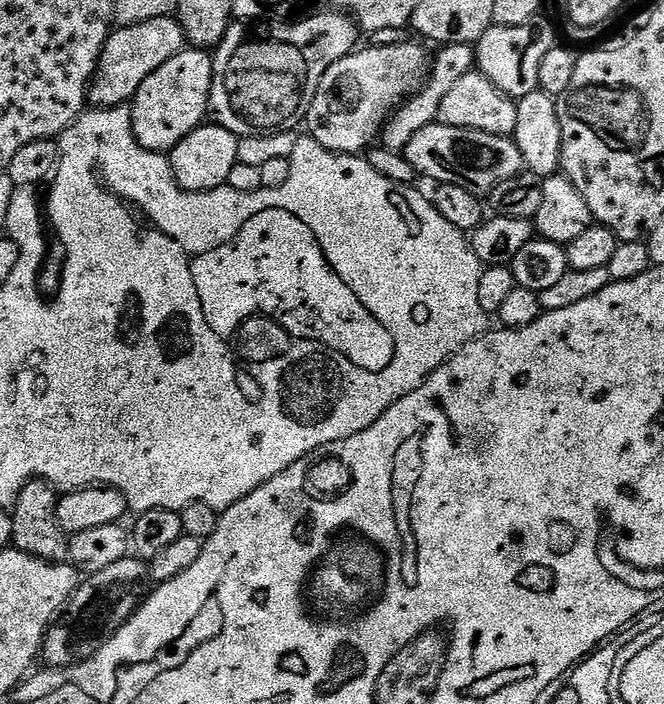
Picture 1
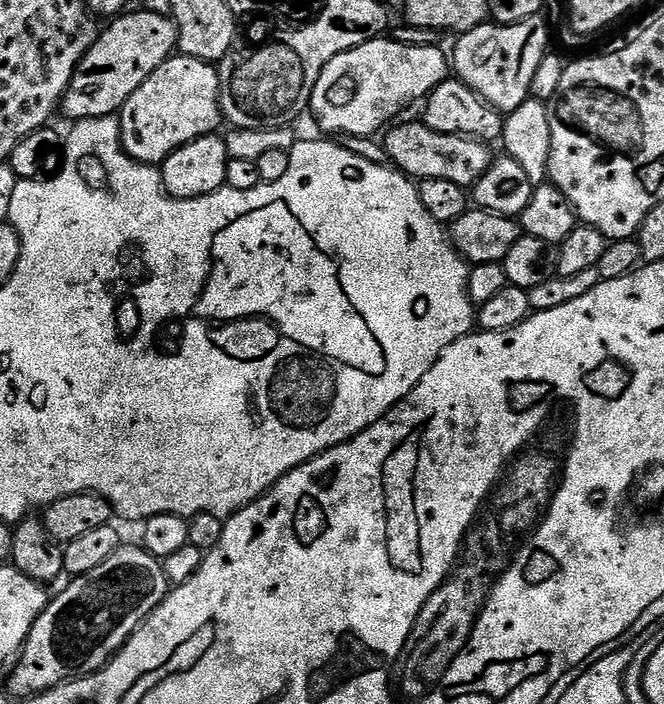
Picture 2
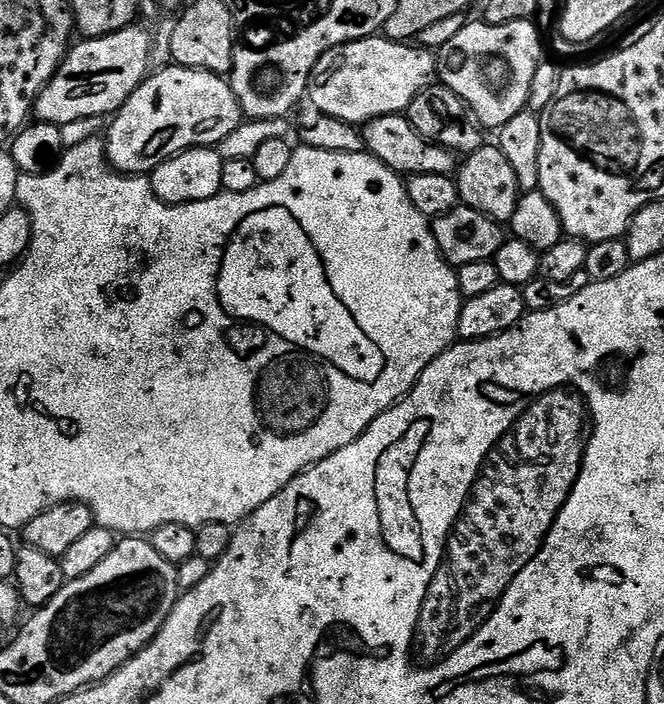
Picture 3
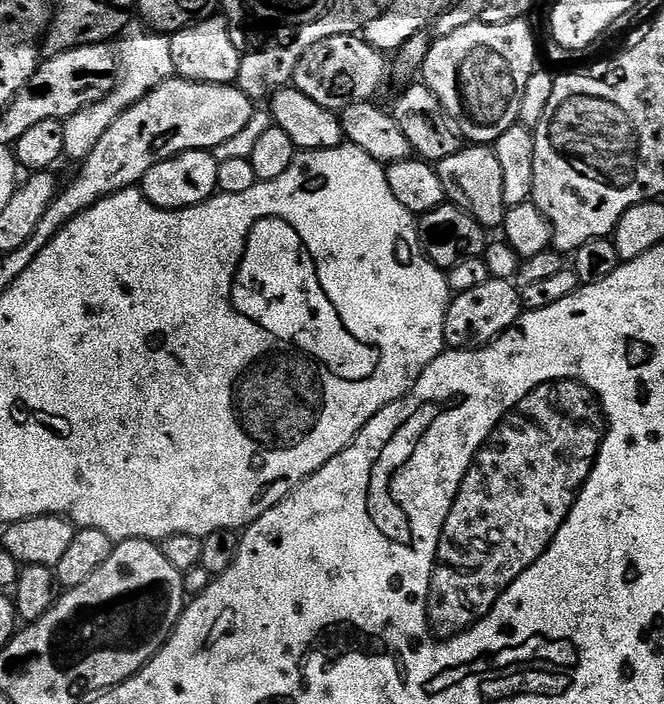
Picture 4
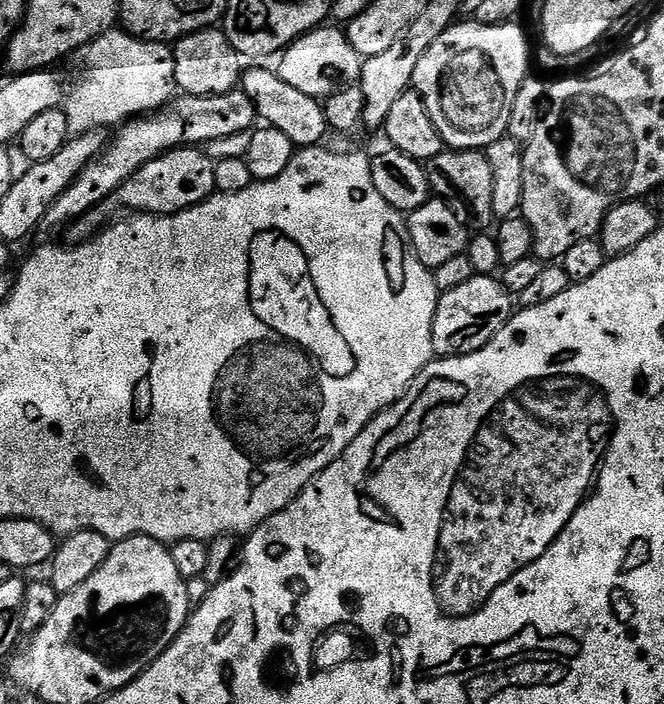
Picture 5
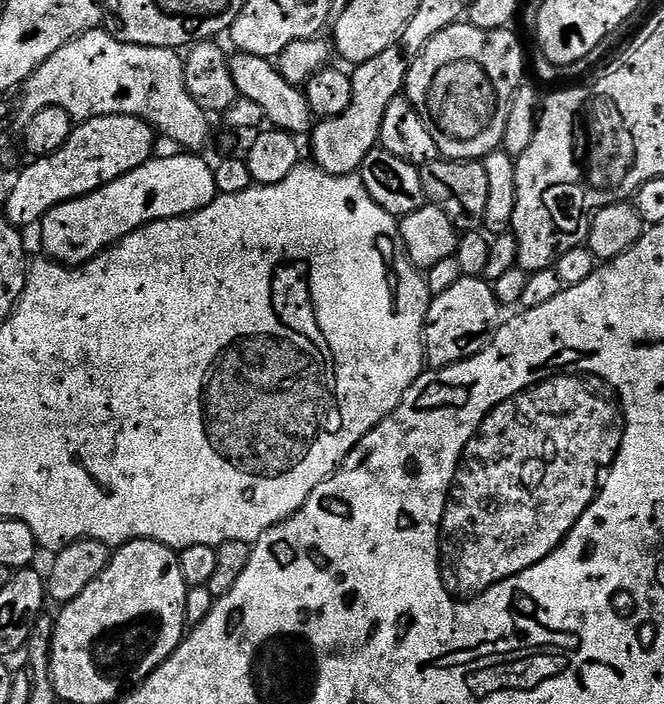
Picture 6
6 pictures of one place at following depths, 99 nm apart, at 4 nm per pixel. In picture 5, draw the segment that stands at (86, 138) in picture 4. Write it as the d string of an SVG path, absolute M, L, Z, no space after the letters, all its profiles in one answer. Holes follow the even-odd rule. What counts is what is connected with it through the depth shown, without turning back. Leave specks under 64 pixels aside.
M113 30L81 48L78 59L85 72L81 74L80 81L73 88L71 85L62 105L62 110L68 115L68 130L72 136L109 130L108 128L112 127L115 129L133 118L161 111L173 99L174 54L167 43L142 40L127 30Z

